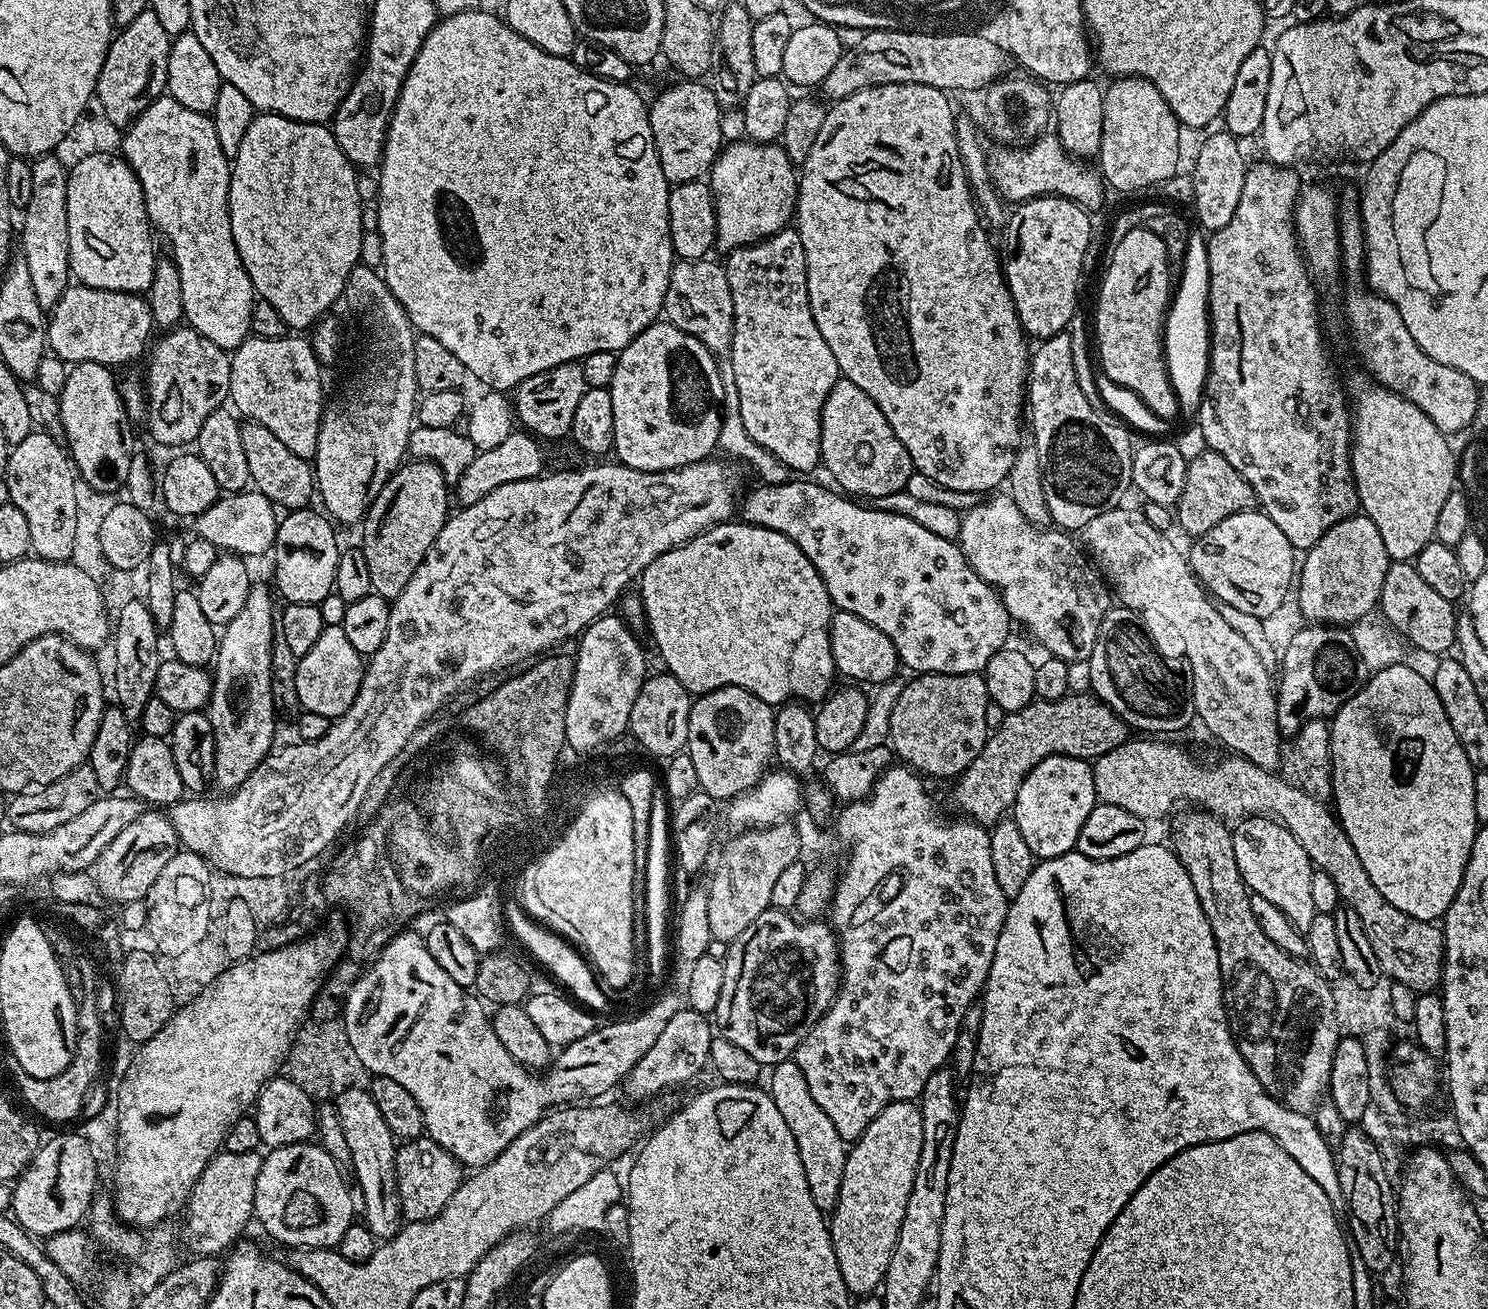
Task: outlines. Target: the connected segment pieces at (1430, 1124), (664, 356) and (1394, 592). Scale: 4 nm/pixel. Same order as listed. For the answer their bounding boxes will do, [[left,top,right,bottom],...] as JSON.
[[1360,1079,1464,1183],[610,322,724,472],[1378,562,1457,654]]

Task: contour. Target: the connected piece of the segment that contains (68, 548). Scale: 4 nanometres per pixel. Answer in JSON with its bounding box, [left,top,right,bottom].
[3,430,78,562]

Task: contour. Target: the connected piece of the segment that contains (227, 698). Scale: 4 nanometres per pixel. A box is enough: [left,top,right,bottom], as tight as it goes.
[210,582,278,790]

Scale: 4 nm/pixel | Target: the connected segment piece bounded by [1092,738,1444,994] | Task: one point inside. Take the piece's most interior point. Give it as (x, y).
(1149, 777)

